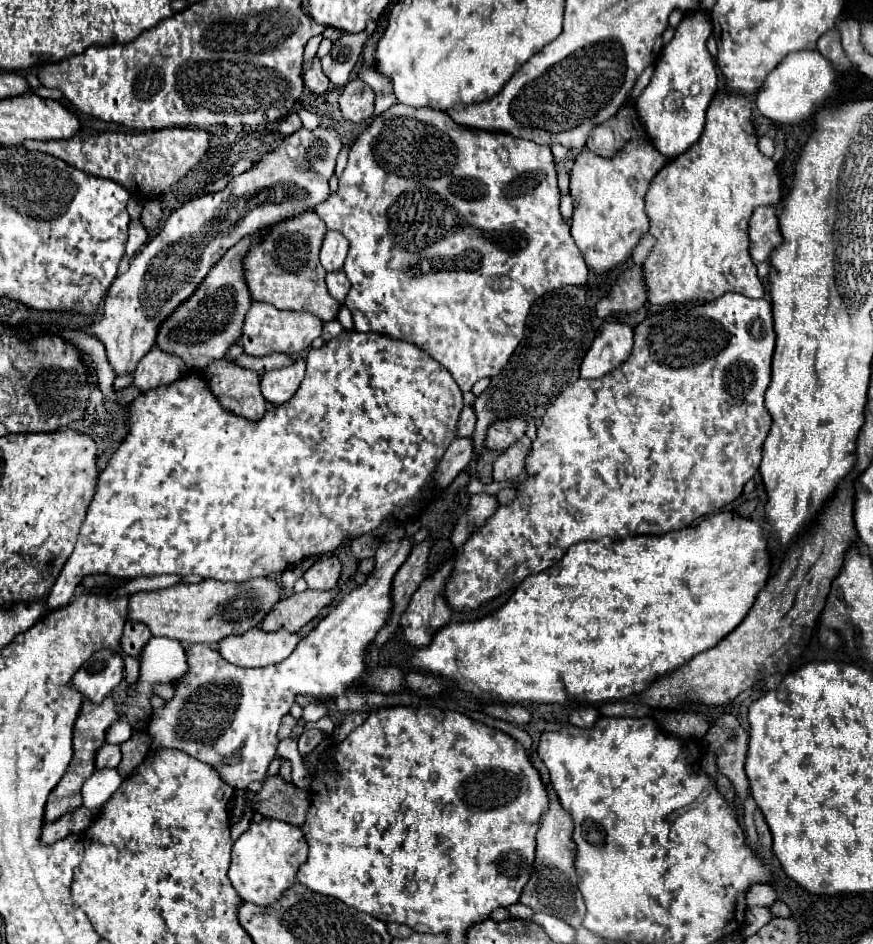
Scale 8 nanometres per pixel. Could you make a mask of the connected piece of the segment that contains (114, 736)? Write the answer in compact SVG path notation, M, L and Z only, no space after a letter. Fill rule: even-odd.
M117 720L117 722L107 730L105 740L107 740L107 742L111 742L111 744L123 744L125 740L129 740L129 738L131 738L131 732L133 732L133 728L131 728L129 724L125 724L125 722Z

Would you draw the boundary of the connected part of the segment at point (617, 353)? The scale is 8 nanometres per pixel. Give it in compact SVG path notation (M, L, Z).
M605 322L593 346L581 362L581 378L601 378L629 358L633 350L633 328L621 322Z

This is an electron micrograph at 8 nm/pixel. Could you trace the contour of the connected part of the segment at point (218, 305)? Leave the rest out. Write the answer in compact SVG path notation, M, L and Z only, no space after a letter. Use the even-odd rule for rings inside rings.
M257 234L239 240L205 276L205 280L197 286L193 296L179 304L171 316L167 316L157 332L155 346L183 358L189 370L203 370L211 360L225 358L229 348L239 342L243 334L243 318L251 306L251 296L245 284L241 260L249 248L249 244L257 238Z

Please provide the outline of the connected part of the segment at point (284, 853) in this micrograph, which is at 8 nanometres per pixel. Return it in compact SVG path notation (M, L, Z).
M263 818L261 822L251 822L233 844L229 880L245 902L271 906L297 882L297 870L307 860L307 854L309 846L299 826L275 818Z

